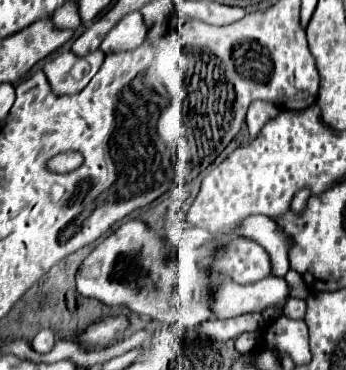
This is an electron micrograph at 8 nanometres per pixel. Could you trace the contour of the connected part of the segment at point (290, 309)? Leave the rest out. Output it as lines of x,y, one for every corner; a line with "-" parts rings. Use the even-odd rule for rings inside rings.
289,299
289,303
285,305
283,315
291,317
291,319
303,319
305,317
305,301
303,299

